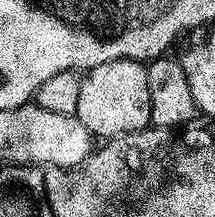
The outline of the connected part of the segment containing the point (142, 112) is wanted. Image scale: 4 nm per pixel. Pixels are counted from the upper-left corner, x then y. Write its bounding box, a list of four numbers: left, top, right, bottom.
[74,59,151,137]

